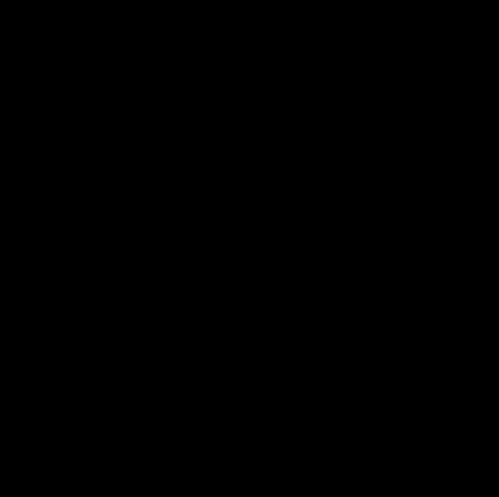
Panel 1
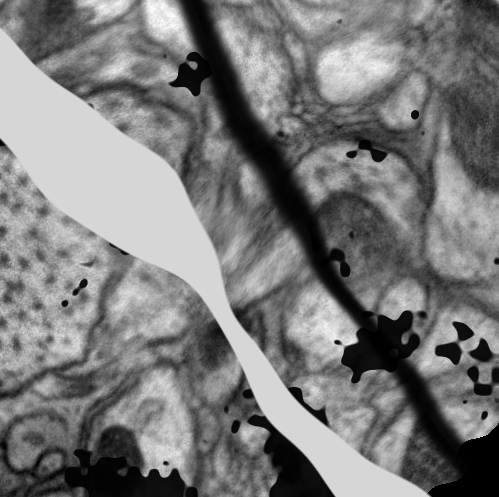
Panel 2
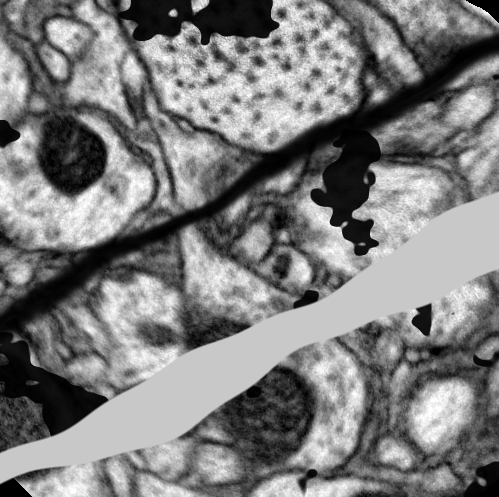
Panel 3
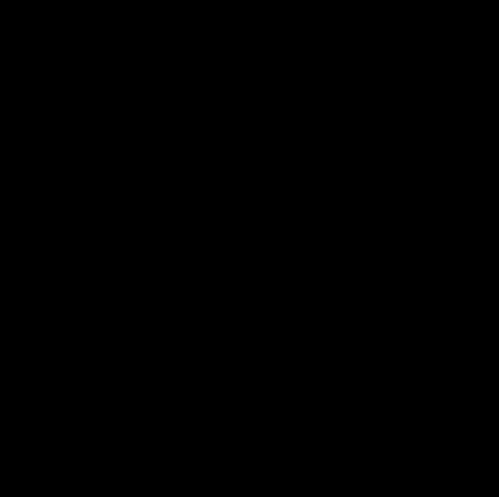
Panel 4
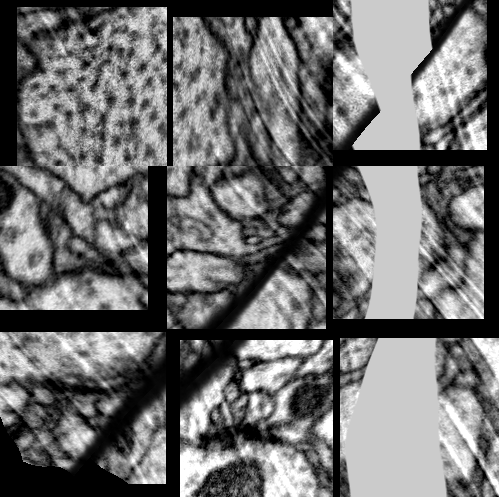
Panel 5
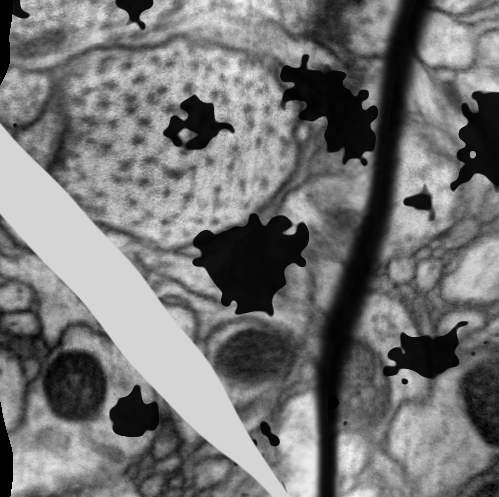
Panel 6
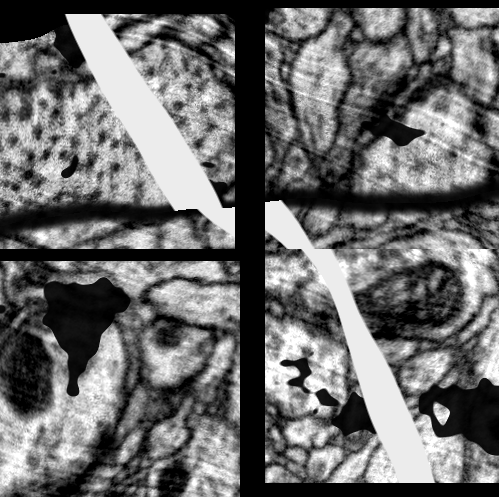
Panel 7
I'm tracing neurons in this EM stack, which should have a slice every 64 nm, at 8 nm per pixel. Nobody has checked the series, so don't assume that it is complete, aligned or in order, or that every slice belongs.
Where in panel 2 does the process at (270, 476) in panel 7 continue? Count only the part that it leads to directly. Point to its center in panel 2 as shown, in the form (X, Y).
(393, 400)

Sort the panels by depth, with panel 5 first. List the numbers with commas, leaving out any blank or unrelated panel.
5, 7, 2, 3, 6

